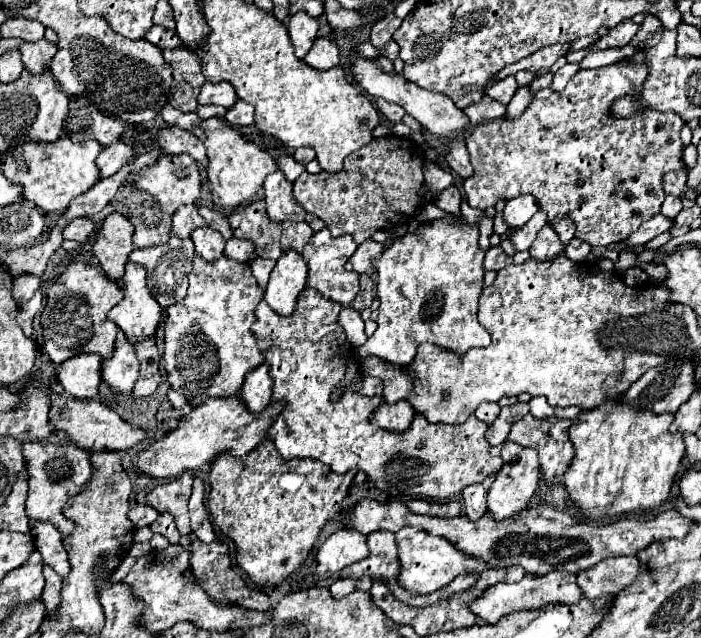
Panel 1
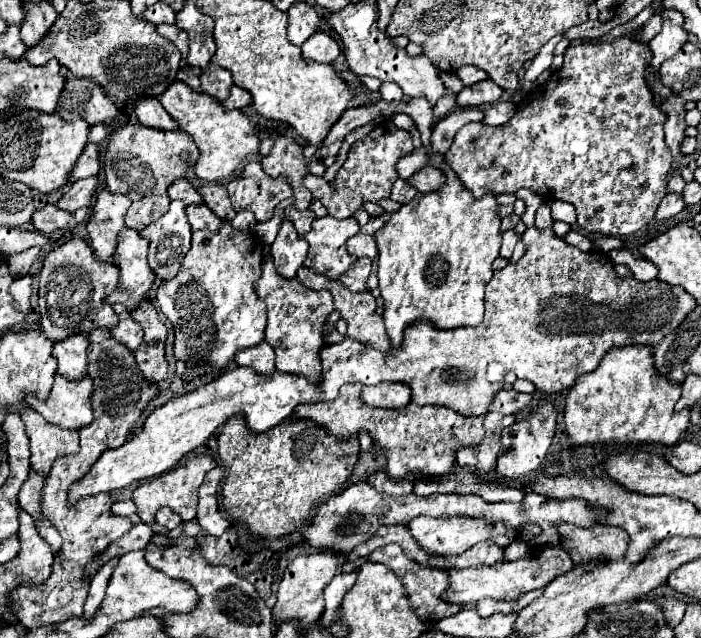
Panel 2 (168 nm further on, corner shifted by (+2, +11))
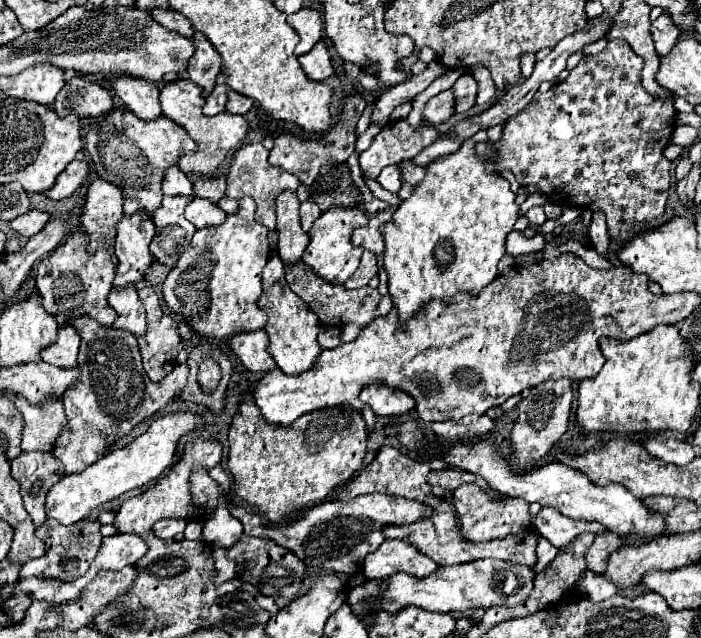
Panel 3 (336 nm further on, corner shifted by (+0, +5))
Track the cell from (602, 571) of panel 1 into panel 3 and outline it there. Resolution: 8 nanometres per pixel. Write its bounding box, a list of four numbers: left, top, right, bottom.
[532,506,606,550]

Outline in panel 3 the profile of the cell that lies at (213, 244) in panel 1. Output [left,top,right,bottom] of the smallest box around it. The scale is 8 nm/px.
[186,198,226,228]

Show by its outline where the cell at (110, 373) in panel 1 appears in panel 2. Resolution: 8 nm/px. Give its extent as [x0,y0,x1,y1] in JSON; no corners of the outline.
[112,306,142,354]

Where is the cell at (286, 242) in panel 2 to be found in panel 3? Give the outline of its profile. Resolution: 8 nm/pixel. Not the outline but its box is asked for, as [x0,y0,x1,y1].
[276,190,310,262]

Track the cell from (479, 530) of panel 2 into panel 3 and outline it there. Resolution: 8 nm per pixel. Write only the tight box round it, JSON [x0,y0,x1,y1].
[454,484,530,542]

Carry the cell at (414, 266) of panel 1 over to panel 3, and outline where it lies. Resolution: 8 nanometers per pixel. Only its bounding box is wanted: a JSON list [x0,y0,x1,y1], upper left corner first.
[382,134,518,320]

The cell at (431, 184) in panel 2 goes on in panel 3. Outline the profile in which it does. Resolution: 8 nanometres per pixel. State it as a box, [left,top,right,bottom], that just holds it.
[398,160,424,200]

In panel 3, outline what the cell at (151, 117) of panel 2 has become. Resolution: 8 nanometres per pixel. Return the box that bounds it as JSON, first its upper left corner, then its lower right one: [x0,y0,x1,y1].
[108,74,162,120]

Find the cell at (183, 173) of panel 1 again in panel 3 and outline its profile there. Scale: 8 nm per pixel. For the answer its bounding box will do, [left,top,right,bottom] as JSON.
[86,108,196,216]

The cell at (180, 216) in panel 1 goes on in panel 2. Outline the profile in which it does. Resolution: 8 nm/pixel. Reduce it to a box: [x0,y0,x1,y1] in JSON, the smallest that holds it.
[168,180,202,206]

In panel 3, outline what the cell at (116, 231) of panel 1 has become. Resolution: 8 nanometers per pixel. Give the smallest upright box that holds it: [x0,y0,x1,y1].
[80,178,124,252]

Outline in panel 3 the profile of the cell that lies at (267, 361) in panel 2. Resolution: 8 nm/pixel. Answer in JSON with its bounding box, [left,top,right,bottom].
[230,330,276,372]

